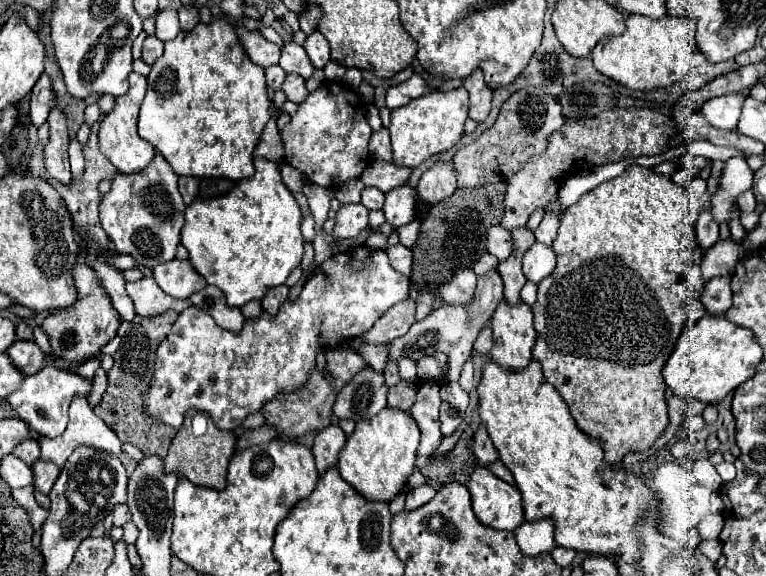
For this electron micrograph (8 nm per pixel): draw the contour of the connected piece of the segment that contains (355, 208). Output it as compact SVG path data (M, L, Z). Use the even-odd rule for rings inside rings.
M343 204L335 216L333 238L355 238L369 224L369 210L363 204Z

